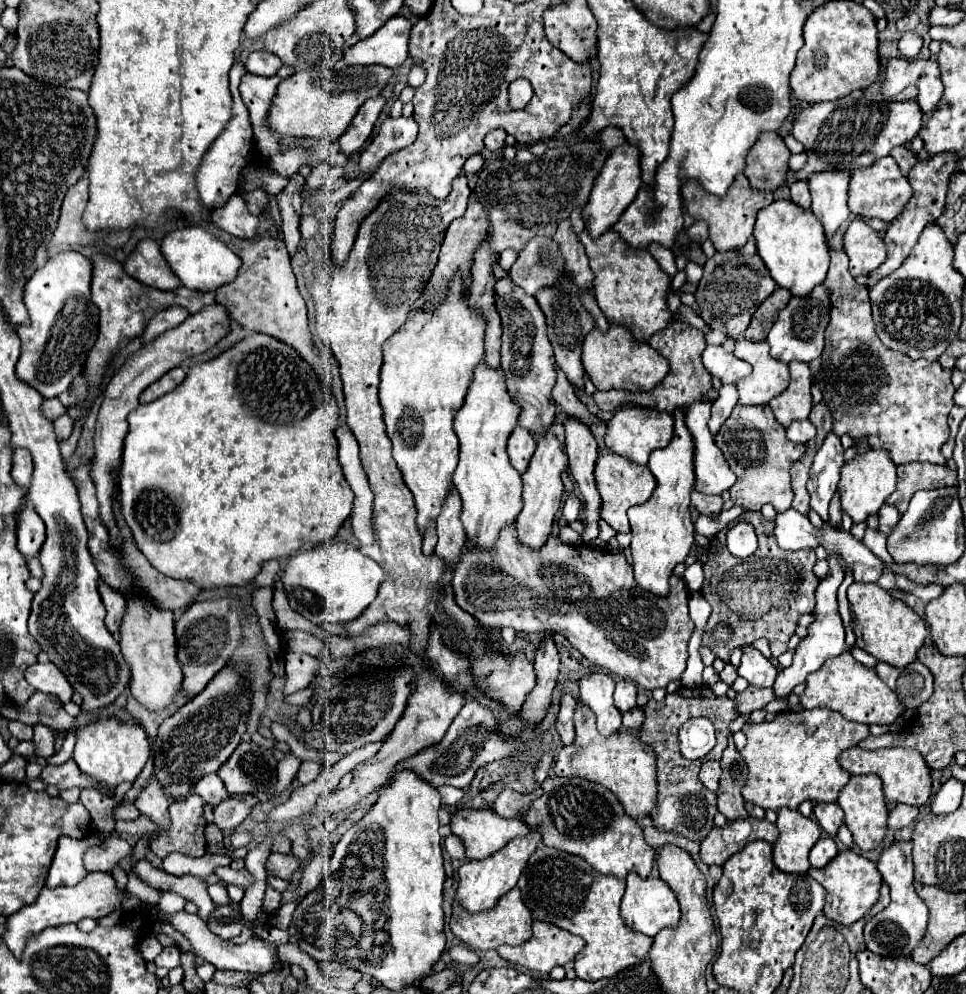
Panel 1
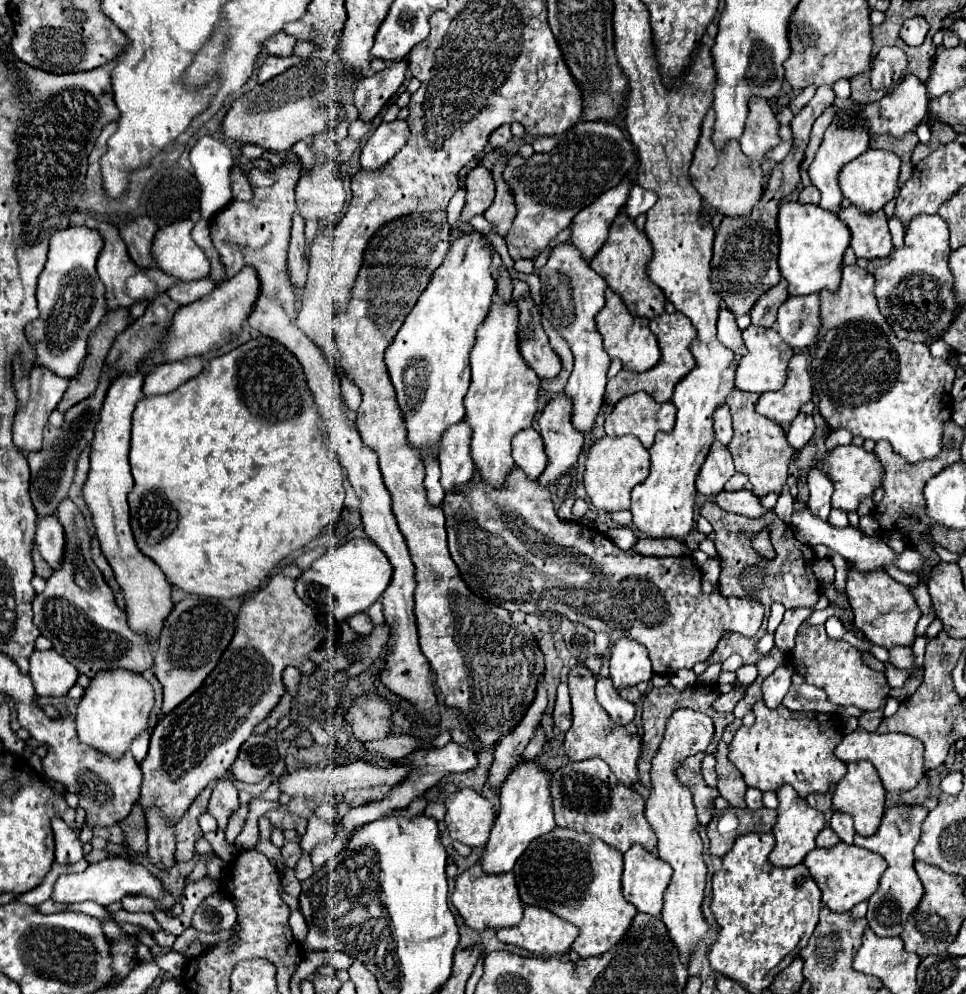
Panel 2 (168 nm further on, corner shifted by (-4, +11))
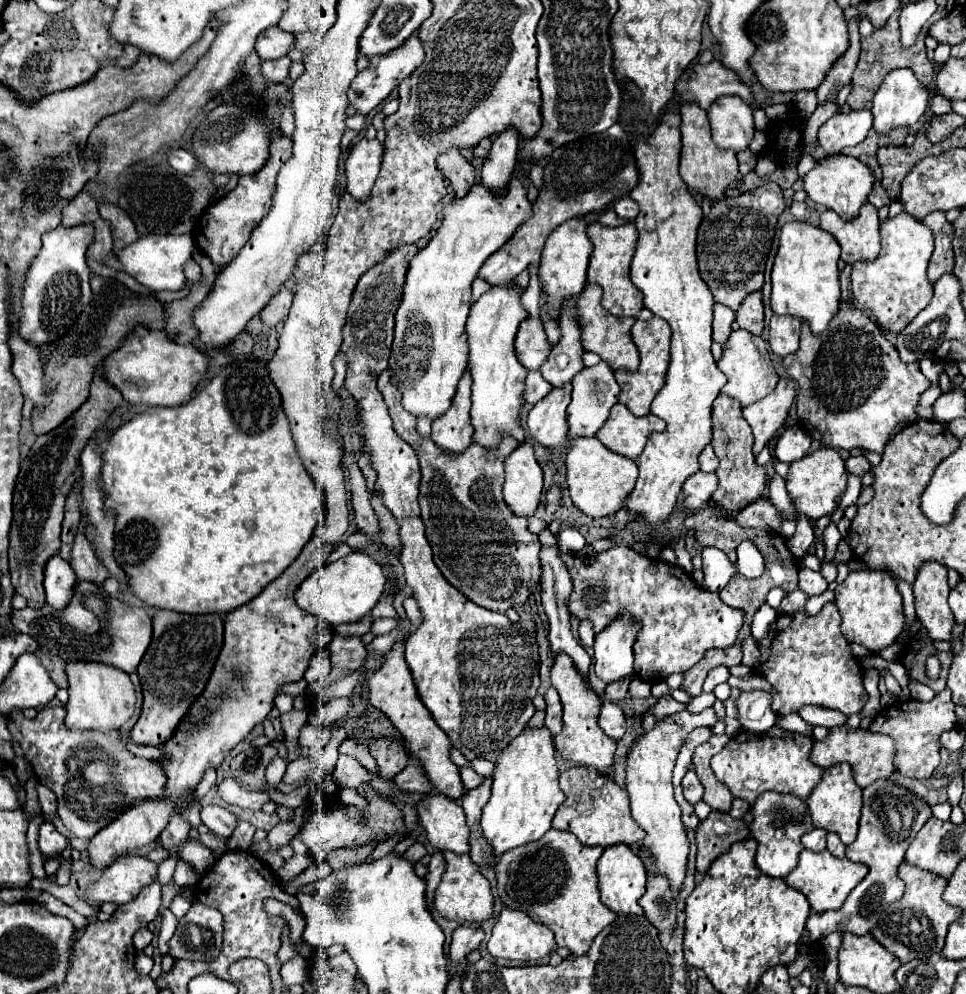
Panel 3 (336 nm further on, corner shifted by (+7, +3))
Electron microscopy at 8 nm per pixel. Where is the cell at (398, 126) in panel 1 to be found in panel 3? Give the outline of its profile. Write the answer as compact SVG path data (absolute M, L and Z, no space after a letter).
M361 138L349 152L345 160L345 192L355 200L365 202L371 196L379 166L381 166L383 146L377 140Z

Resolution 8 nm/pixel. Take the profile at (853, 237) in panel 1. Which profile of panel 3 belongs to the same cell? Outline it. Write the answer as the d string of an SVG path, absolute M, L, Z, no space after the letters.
M863 204L859 216L843 222L833 210L825 210L819 216L819 226L833 234L841 246L841 260L853 264L857 260L875 260L881 250L879 242L879 218L873 204Z

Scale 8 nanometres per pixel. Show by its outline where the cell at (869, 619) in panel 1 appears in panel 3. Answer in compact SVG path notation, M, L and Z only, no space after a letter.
M853 570L847 580L835 588L835 604L841 614L841 634L849 642L857 642L873 652L891 646L903 630L903 598L897 590L897 582L889 572Z

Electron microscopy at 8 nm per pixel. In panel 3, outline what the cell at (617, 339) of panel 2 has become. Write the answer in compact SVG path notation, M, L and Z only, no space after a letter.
M587 284L585 290L577 298L575 316L577 316L577 322L581 326L581 344L583 344L583 348L587 352L599 354L605 362L609 362L609 366L613 370L617 370L617 368L635 370L639 366L639 352L633 344L631 332L629 332L635 320L613 316L611 312L605 312L605 308L601 308L599 302L601 302L601 286L599 284Z

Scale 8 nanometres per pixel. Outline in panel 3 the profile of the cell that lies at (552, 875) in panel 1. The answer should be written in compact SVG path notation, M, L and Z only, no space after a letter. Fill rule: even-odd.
M551 828L541 840L517 846L499 858L495 866L499 898L505 906L523 910L535 922L545 924L555 934L557 946L565 946L571 954L581 956L589 950L597 932L615 920L615 912L599 900L595 866L601 852L601 846L585 846L571 832ZM503 872L507 874L505 884Z

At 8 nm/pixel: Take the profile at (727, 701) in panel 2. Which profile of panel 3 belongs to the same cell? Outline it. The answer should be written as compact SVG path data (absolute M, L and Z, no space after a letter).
M707 708L701 714L689 714L687 710L675 712L659 720L649 732L639 736L627 754L625 790L631 800L631 816L647 832L643 844L655 856L655 866L649 870L655 874L667 876L671 880L671 888L675 894L679 892L683 878L685 878L689 840L687 840L687 834L681 822L681 808L673 796L673 784L671 784L673 774L671 772L675 768L675 760L677 760L683 738L689 732L693 732L697 726L713 726L715 722L717 722L717 716L713 708Z

